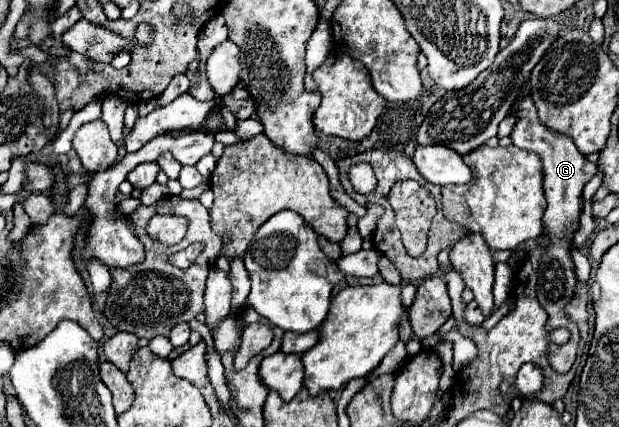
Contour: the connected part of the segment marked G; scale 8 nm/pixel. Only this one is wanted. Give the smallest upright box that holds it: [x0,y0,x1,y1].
[509,95,597,373]

